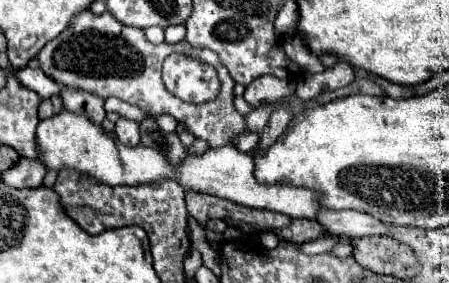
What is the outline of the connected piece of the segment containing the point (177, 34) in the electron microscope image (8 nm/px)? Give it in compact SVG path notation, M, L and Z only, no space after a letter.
M180 24L180 26L168 26L166 28L166 42L168 44L174 44L174 42L180 42L180 40L184 40L186 36L184 36L184 24Z

